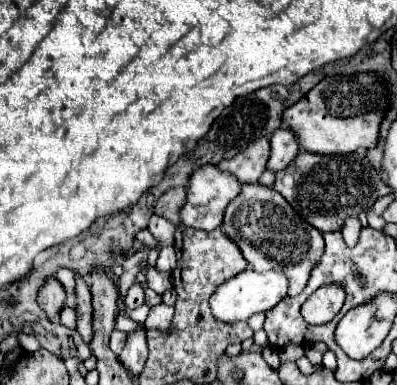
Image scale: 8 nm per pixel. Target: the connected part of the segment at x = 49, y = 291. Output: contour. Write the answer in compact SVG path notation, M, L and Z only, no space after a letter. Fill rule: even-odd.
M56 278L46 280L46 284L38 292L38 304L46 312L50 322L58 320L58 314L64 308L64 300L66 300L66 292L64 292L62 284Z

